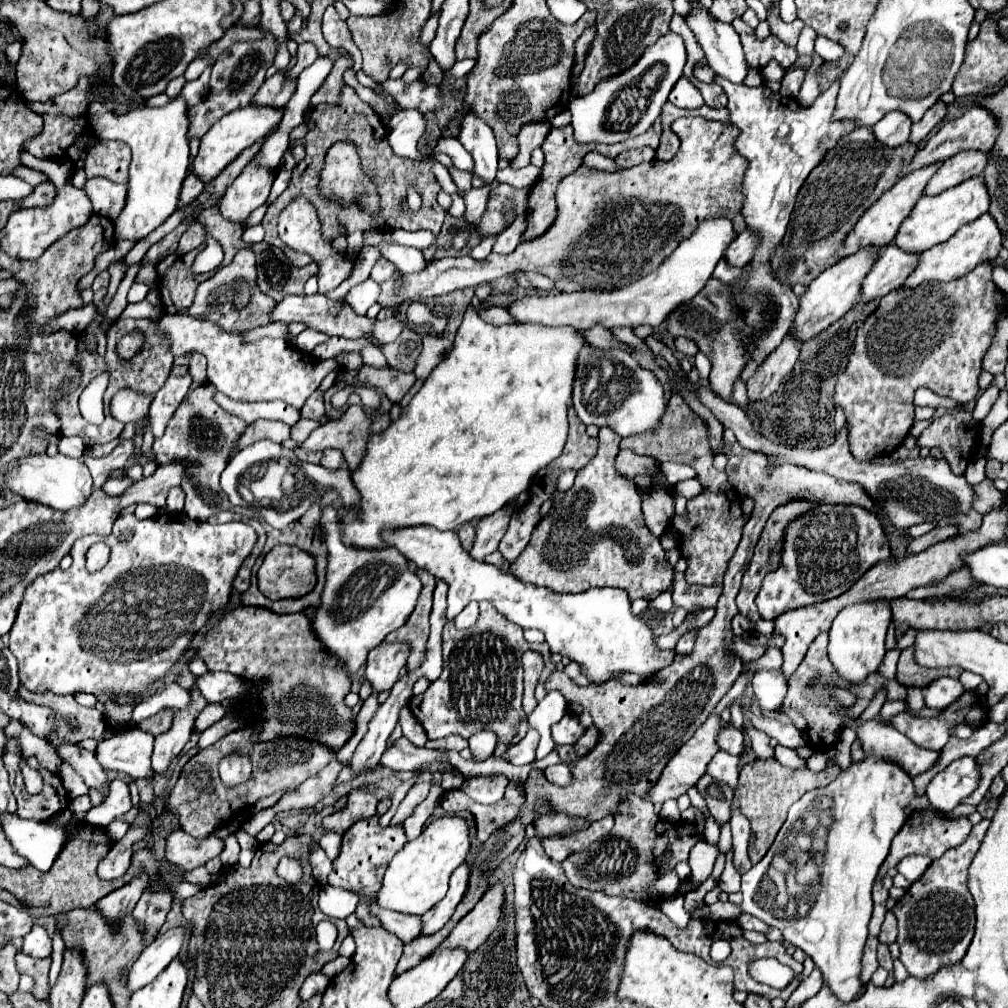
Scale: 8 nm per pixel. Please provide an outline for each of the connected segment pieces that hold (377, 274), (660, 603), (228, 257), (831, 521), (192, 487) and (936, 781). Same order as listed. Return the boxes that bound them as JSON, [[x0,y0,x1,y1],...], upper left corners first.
[[370,256,396,283],[652,591,674,612],[198,206,246,266],[756,504,890,620],[150,382,248,522],[926,756,978,812]]

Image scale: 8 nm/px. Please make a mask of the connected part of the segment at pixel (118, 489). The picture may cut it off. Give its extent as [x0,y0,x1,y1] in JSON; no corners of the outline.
[102,478,134,496]

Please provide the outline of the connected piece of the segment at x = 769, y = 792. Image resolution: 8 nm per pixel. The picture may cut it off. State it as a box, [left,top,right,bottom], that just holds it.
[734,758,840,864]

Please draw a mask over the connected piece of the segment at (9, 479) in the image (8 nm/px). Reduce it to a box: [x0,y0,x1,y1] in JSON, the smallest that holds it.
[4,452,92,512]

